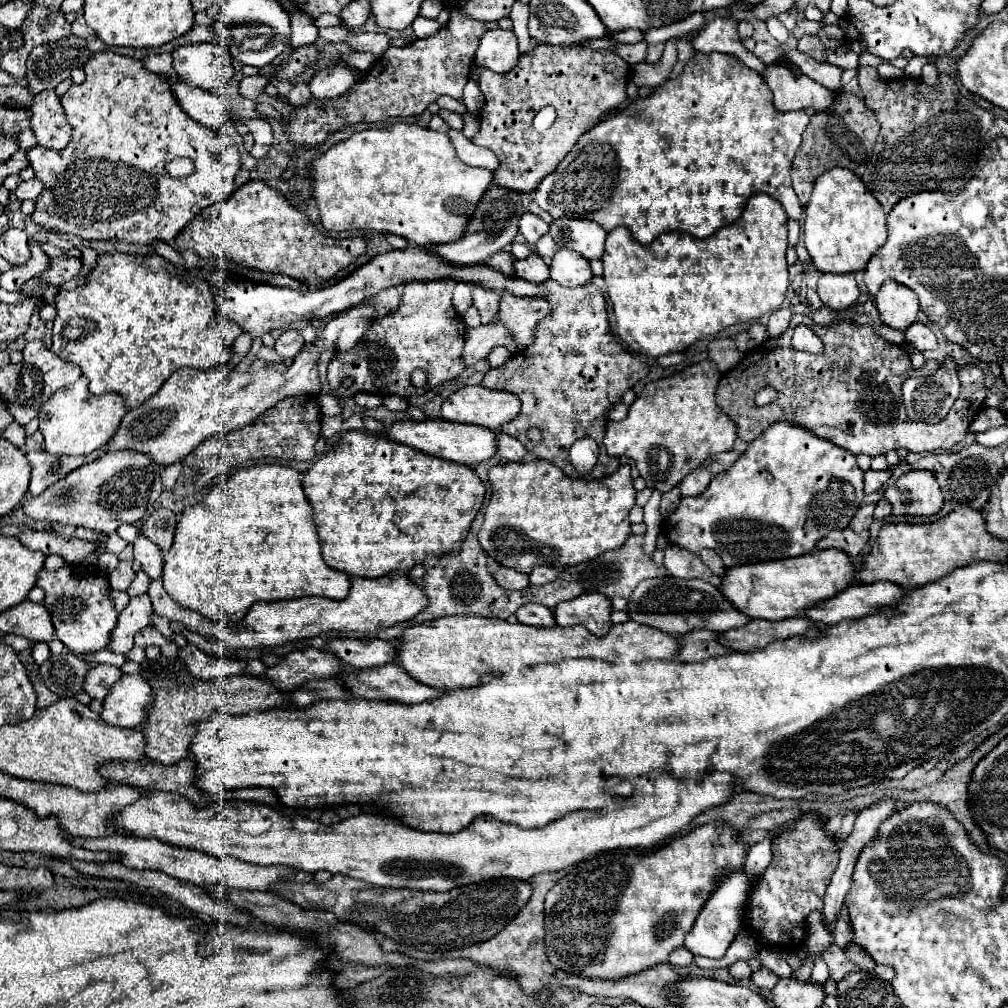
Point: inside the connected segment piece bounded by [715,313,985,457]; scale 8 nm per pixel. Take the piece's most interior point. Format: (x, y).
(850, 395)

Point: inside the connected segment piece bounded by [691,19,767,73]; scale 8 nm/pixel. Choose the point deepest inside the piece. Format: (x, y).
(719, 35)

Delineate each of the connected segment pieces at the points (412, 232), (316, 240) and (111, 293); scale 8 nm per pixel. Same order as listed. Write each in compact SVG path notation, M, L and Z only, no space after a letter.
M395 123L381 129L365 129L349 139L335 143L325 153L307 165L313 199L321 215L321 225L327 231L369 229L401 235L407 241L429 247L429 243L449 243L459 239L467 220L475 211L485 189L491 187L493 173L489 169L471 167L459 161L447 133L423 129L419 125Z
M263 181L241 185L231 197L199 211L191 223L175 237L177 249L189 249L201 259L231 259L261 273L283 273L303 285L321 285L337 271L349 267L353 259L365 253L367 243L355 239L325 237L315 231L307 215L299 213L287 199Z
M99 255L95 269L89 273L89 281L73 291L59 291L55 297L57 317L53 321L53 351L65 361L73 361L81 373L89 379L89 391L103 395L115 391L123 395L127 409L139 407L153 397L169 375L181 367L209 369L225 365L233 357L233 341L241 335L241 329L233 321L217 317L217 291L205 281L181 279L175 275L173 265L157 263L155 257L147 261L125 255Z

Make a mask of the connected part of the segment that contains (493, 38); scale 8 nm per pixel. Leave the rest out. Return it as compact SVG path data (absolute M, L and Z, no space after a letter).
M493 29L487 31L477 47L475 63L485 65L491 71L507 73L513 65L517 65L519 49L517 49L517 37L513 31L505 29Z

